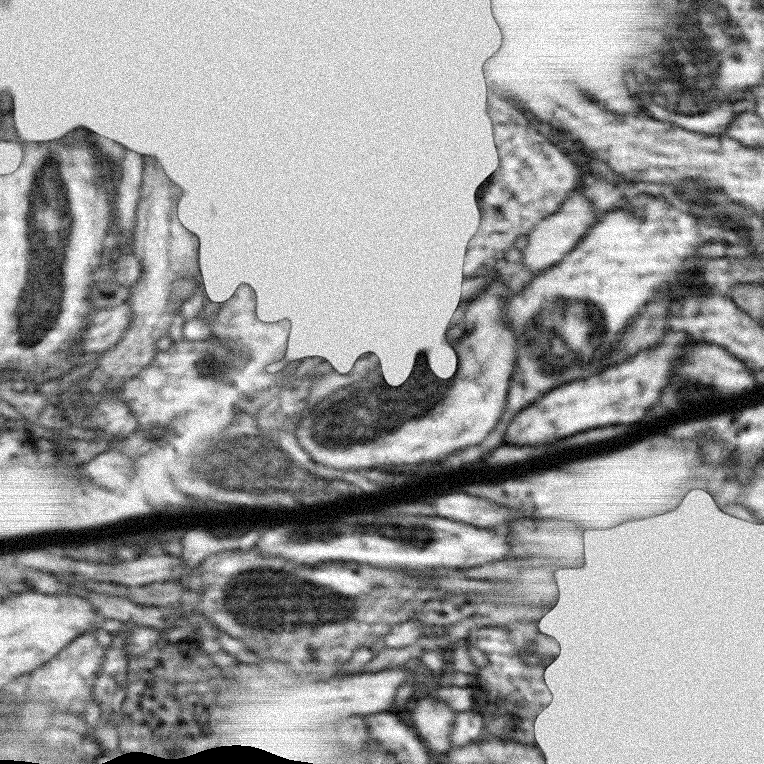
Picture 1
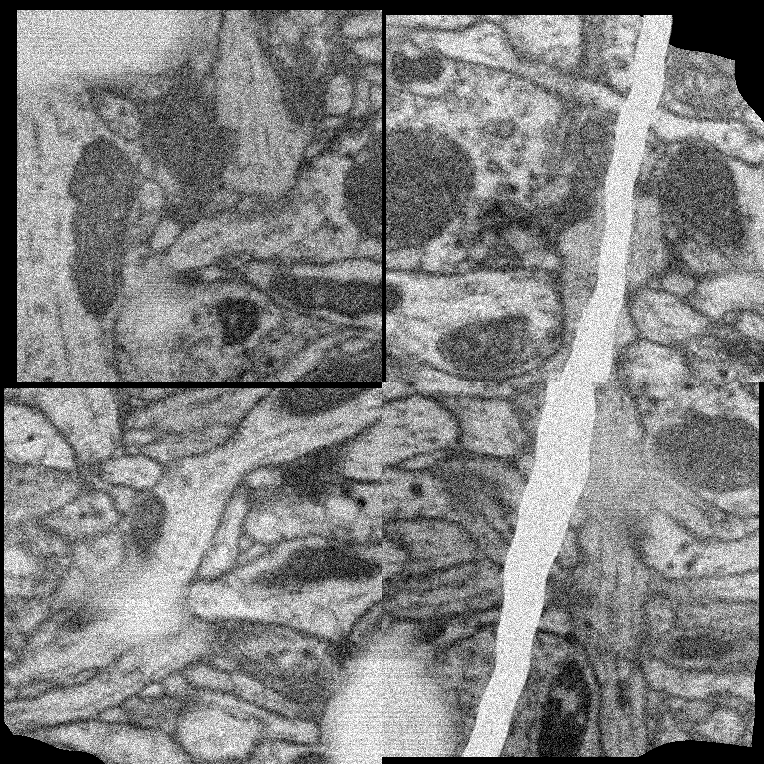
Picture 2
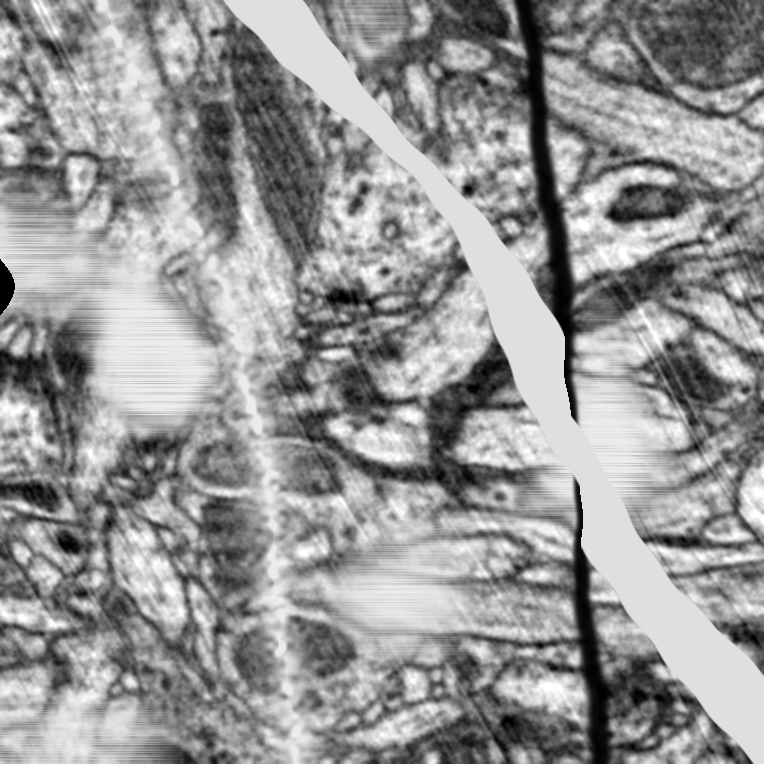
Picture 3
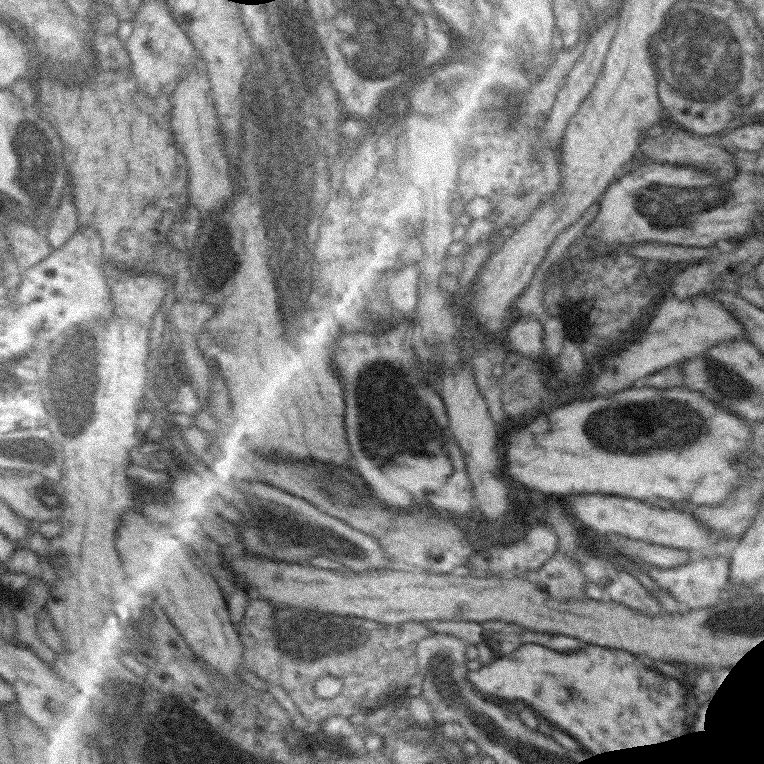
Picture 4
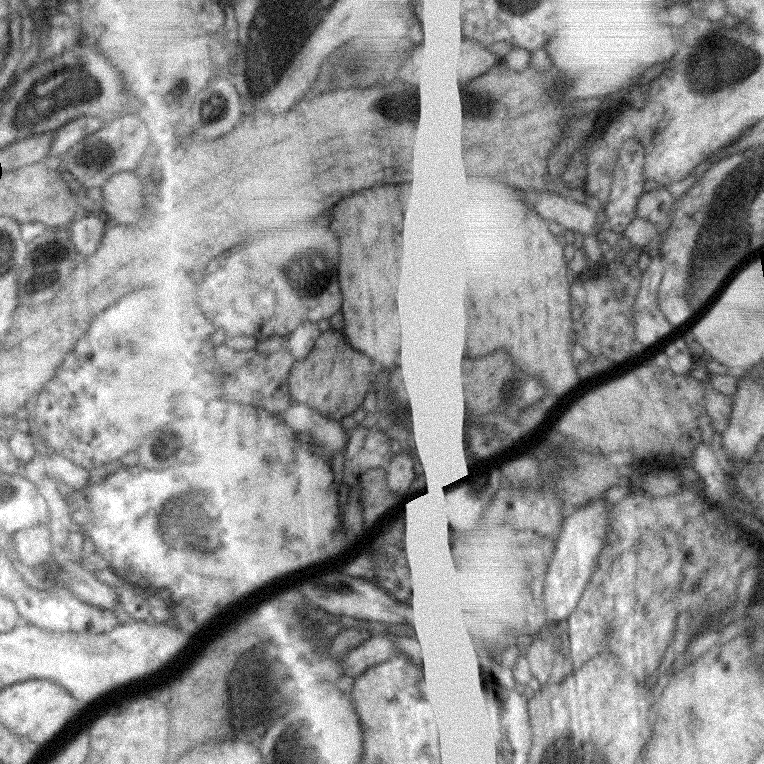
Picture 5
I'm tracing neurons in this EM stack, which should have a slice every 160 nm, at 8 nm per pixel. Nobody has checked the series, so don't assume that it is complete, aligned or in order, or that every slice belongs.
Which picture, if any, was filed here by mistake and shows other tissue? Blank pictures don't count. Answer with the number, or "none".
5

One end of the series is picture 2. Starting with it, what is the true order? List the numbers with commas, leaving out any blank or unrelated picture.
2, 1, 3, 4

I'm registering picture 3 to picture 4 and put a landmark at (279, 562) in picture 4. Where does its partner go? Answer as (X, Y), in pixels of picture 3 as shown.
(253, 578)

